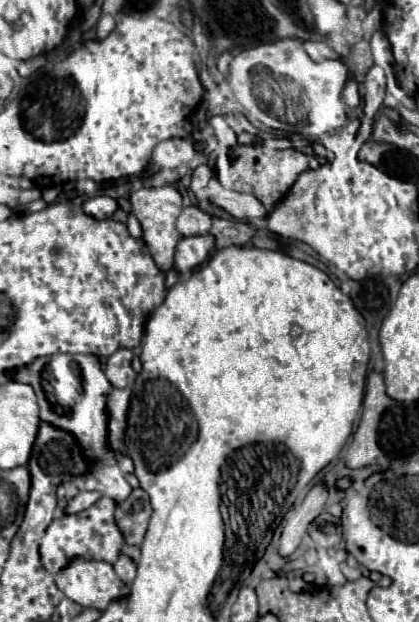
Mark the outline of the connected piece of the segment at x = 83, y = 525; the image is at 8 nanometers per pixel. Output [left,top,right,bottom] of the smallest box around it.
[41,496,125,576]

